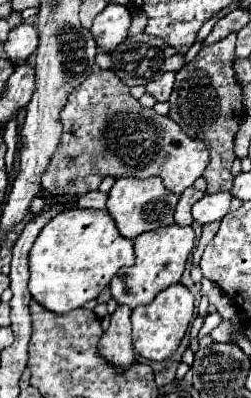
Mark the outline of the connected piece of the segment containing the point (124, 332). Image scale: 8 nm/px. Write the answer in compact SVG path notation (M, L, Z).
M119 305L111 315L111 325L99 339L99 355L113 367L129 369L135 363L135 351L131 345L131 309Z

